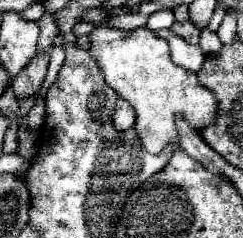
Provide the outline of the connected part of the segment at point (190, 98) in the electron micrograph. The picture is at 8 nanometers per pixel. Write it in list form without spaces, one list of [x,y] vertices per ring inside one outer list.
[[[97,27],[91,33],[89,51],[99,61],[107,85],[113,87],[115,93],[135,109],[133,129],[137,131],[143,147],[149,153],[159,155],[165,147],[179,143],[179,133],[175,127],[177,117],[185,119],[197,133],[217,119],[217,97],[203,85],[199,85],[195,73],[175,65],[171,61],[167,41],[157,37],[147,27],[135,29],[131,33]]]

